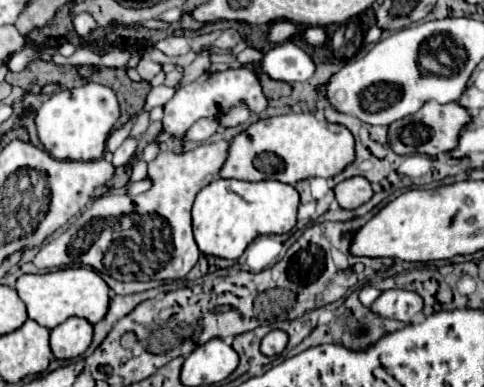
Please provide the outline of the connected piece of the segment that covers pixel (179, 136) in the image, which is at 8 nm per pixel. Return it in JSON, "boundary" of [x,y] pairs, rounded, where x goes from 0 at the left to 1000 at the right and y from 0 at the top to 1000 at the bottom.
{"boundary":[[[517,176],[467,181],[467,186],[446,186],[446,191],[421,186],[401,212],[372,222],[364,233],[364,243],[355,248],[355,258],[339,269],[339,300],[335,300],[335,341],[355,351],[355,393],[364,393],[364,398],[380,393],[384,341],[405,310],[413,310],[421,300],[459,300],[496,258],[504,258],[517,274],[517,284],[529,295],[554,274],[541,222],[533,217],[533,196]]]}

